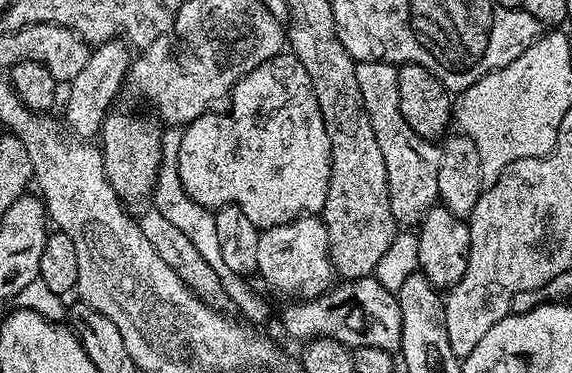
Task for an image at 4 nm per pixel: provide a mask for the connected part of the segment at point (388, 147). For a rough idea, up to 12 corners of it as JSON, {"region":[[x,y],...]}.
{"region":[[357,63],[386,160],[390,213],[415,228],[437,206],[442,150],[398,105],[395,63]]}

